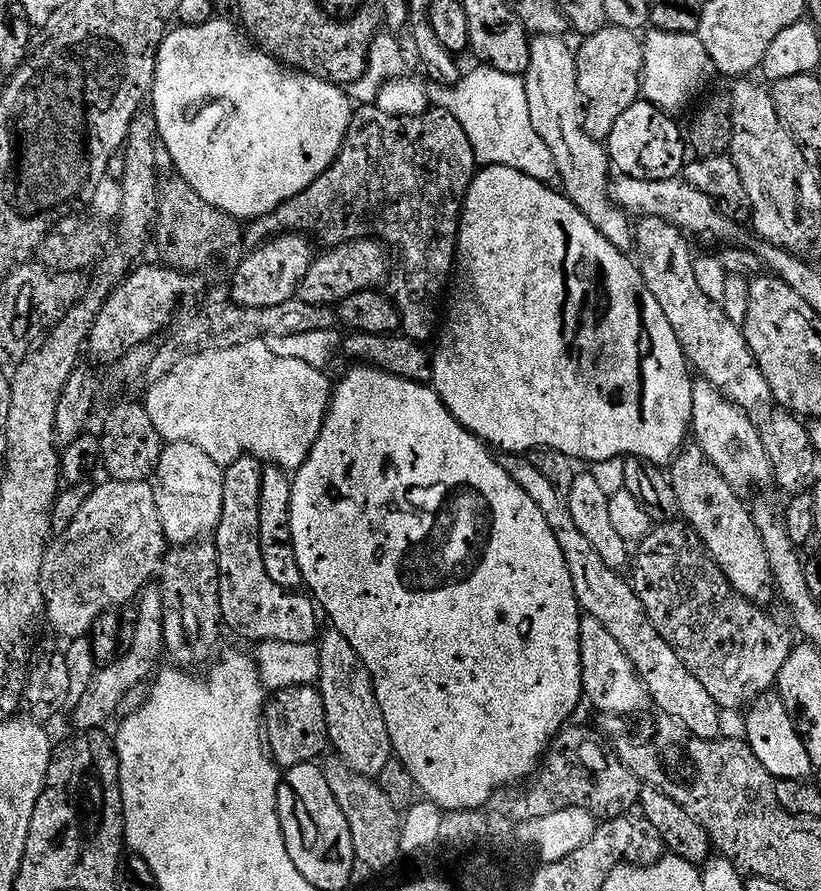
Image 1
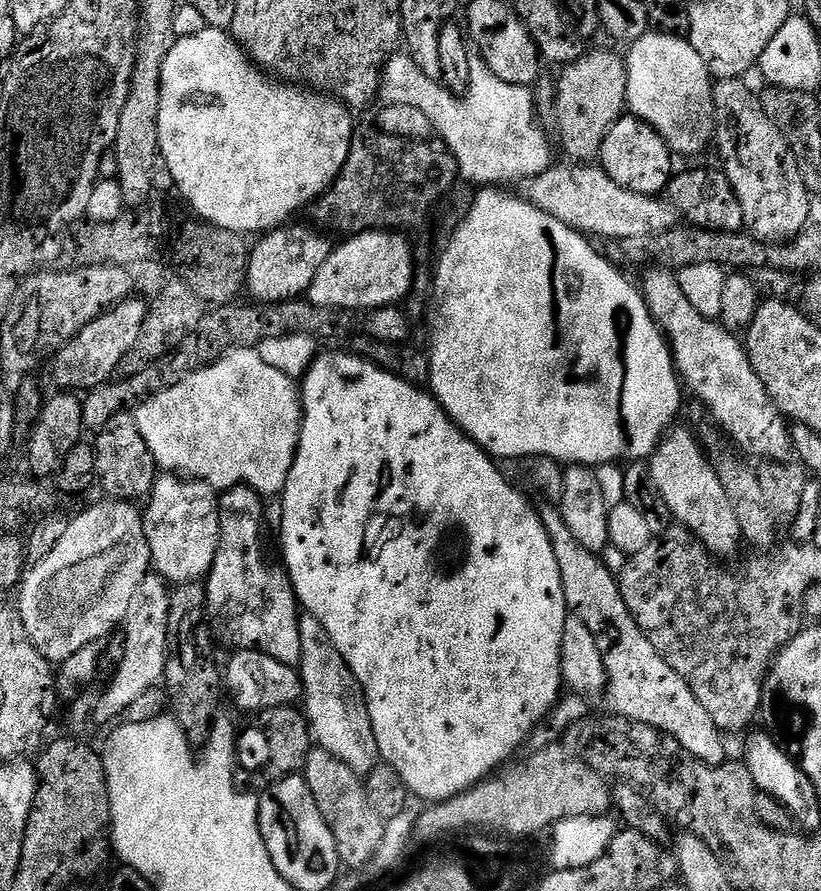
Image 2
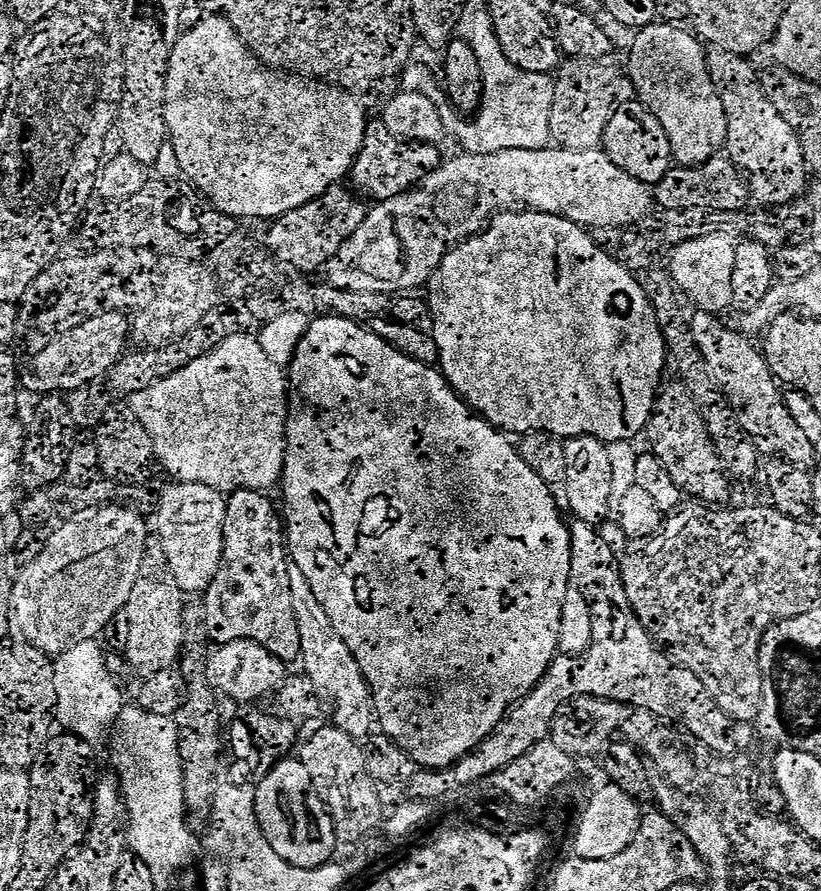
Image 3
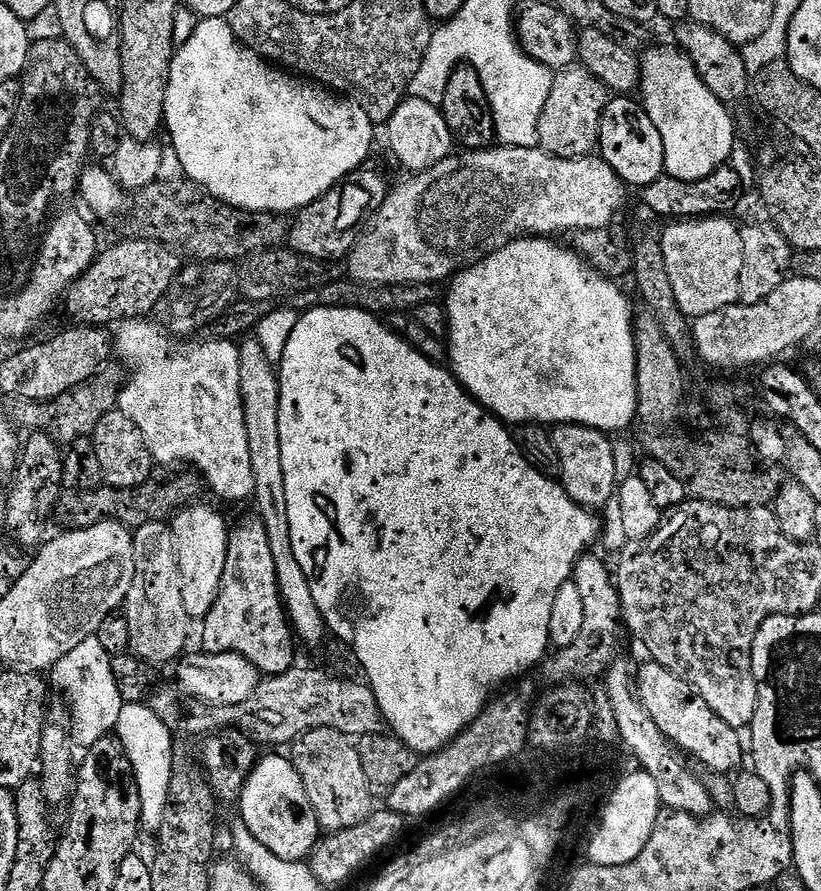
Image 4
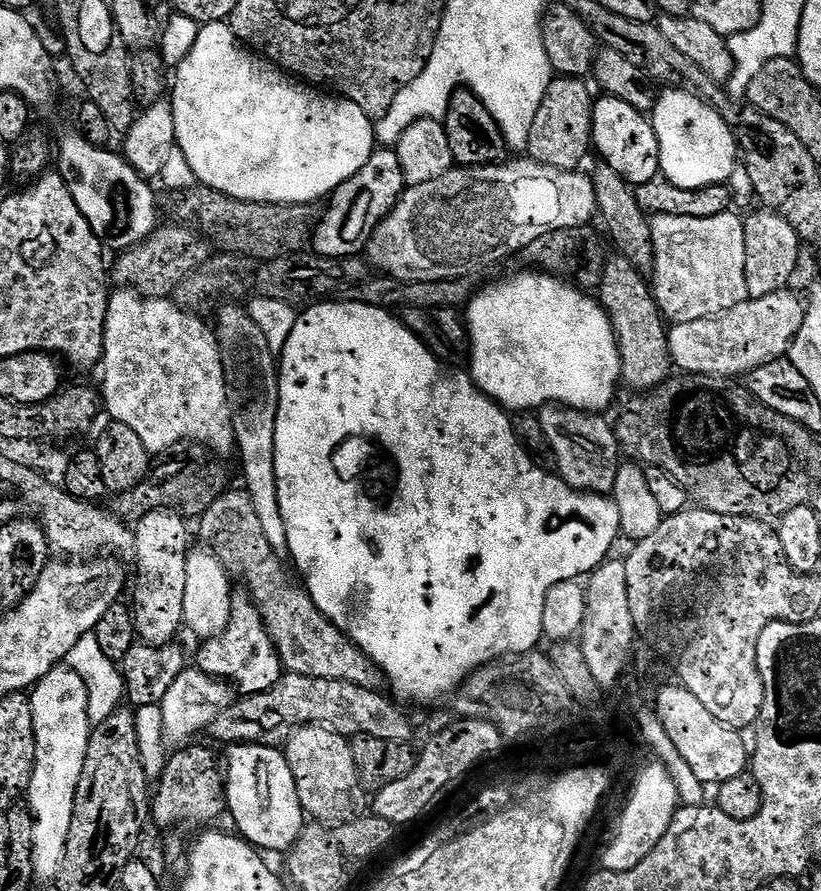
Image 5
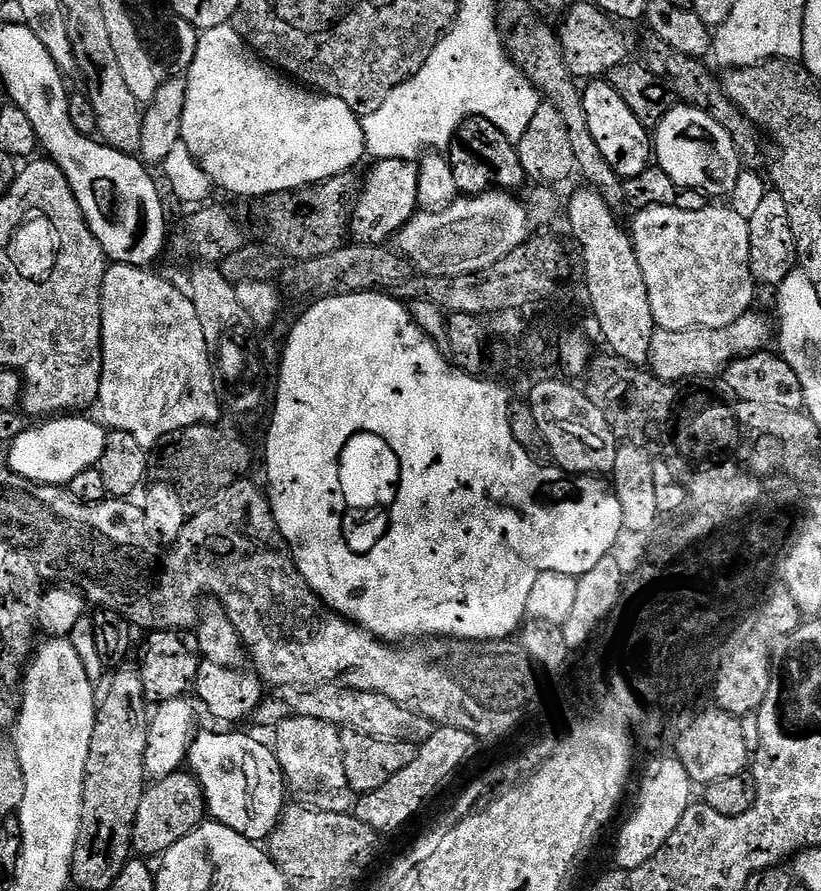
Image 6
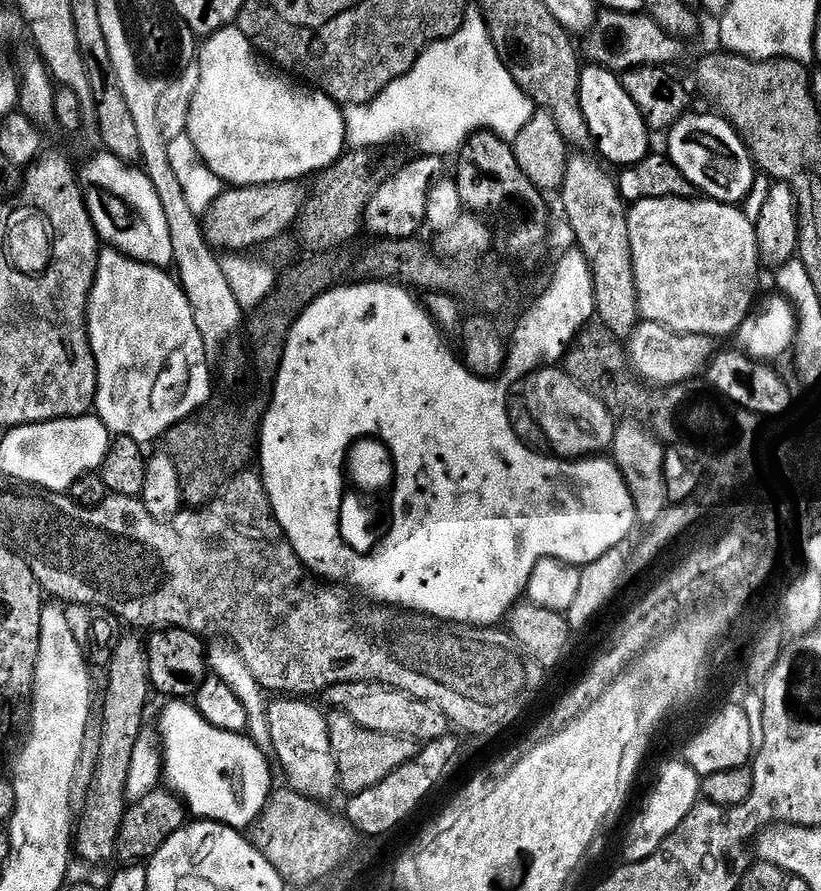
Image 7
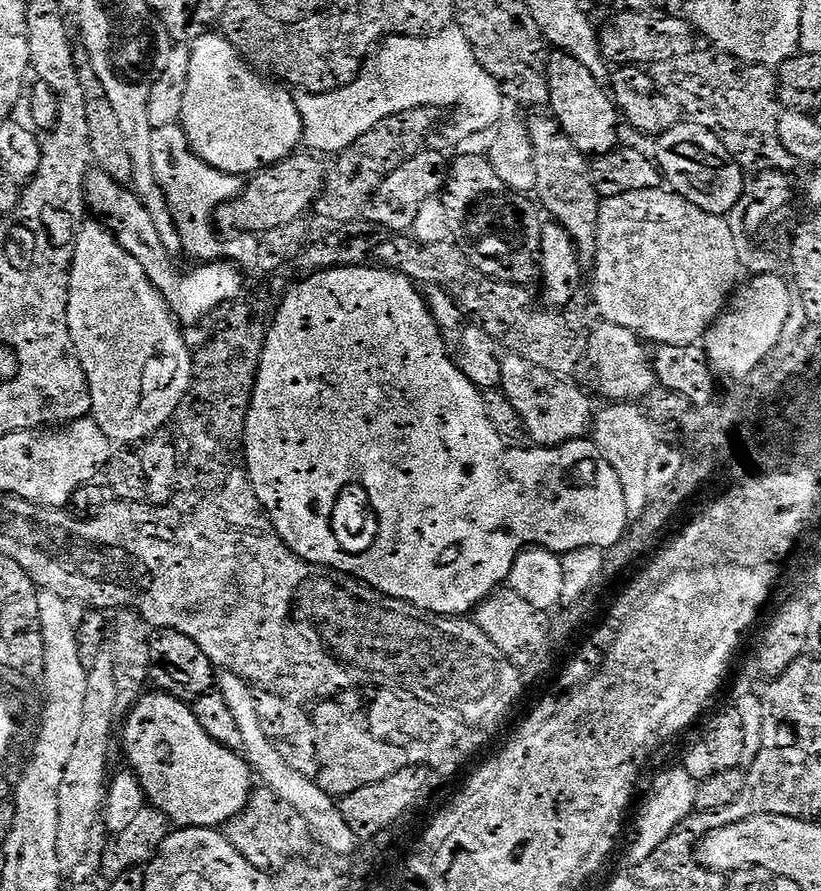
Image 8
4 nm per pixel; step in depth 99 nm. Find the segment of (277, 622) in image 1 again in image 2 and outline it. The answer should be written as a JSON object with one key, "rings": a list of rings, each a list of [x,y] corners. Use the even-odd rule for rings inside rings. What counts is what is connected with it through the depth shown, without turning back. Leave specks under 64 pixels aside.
{"rings":[[[247,484],[223,489],[220,541],[213,566],[206,575],[206,616],[211,627],[216,627],[237,649],[259,648],[295,665],[302,650],[302,609],[287,571],[271,568],[264,557],[263,503],[260,493]]]}

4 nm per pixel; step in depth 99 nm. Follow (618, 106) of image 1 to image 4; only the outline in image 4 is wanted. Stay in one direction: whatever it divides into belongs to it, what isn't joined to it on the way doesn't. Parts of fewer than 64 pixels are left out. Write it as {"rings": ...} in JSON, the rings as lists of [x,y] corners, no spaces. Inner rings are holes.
{"rings":[[[573,66],[555,73],[550,98],[546,98],[546,106],[538,122],[539,147],[562,159],[578,159],[589,155],[600,143],[600,123],[609,99],[607,86],[598,82],[598,78],[594,78],[594,74],[582,66]]]}

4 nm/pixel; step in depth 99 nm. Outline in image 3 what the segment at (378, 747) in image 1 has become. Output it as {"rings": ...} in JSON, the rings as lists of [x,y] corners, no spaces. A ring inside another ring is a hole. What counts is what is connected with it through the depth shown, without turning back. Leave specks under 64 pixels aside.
{"rings":[[[289,563],[288,573],[290,599],[294,602],[294,618],[298,618],[300,660],[302,665],[304,664],[303,675],[312,684],[313,693],[325,705],[332,704],[331,723],[341,728],[353,740],[363,741],[371,737],[374,732],[372,691],[368,689],[368,683],[354,654],[350,654],[350,646],[342,642],[338,630],[334,630],[334,622],[330,622],[326,610],[322,610],[322,602],[318,602],[314,590],[310,590],[310,582],[306,582],[306,574],[302,574],[302,570],[298,570],[298,566],[294,563]]]}

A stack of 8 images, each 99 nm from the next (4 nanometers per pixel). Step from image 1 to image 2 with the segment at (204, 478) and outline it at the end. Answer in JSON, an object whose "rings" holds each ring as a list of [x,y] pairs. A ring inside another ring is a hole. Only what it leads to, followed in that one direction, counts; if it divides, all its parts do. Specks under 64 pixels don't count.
{"rings":[[[177,473],[159,475],[156,484],[148,498],[150,505],[143,509],[144,533],[151,548],[153,569],[165,581],[190,582],[198,578],[203,579],[213,566],[217,556],[220,541],[220,492],[213,484],[205,480],[189,476],[179,476]]]}

